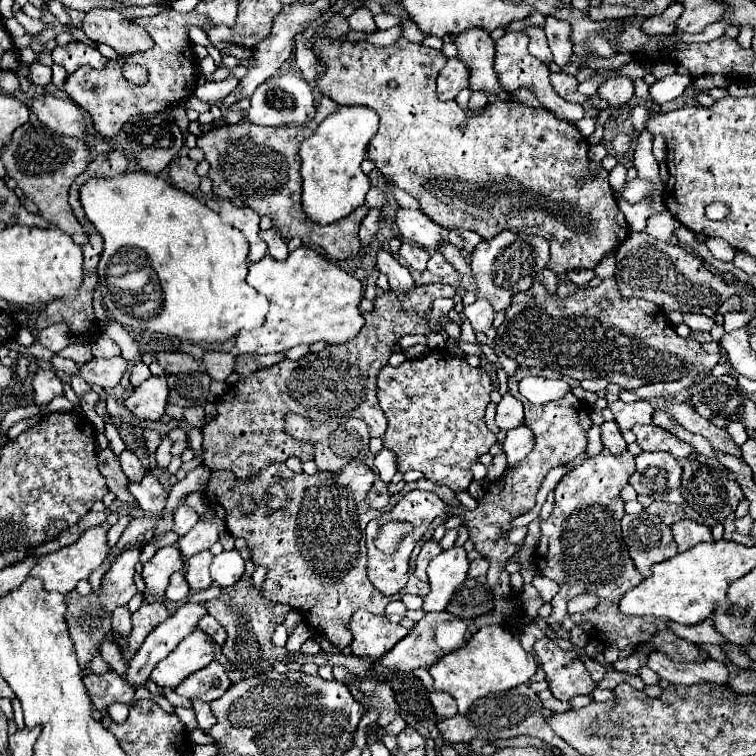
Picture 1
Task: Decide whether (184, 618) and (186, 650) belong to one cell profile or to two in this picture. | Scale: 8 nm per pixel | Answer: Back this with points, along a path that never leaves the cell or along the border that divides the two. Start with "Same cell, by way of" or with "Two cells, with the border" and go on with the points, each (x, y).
Two cells, with the border (149, 679), (153, 669), (163, 659), (166, 659), (184, 638), (187, 638), (198, 628)

